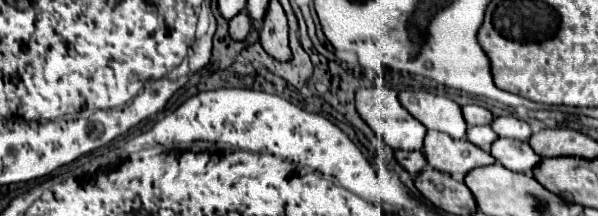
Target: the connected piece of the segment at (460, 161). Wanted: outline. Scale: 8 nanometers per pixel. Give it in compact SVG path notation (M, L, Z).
M428 130L424 138L424 156L430 166L462 180L472 168L494 164L494 158L468 140L452 140L444 132Z

